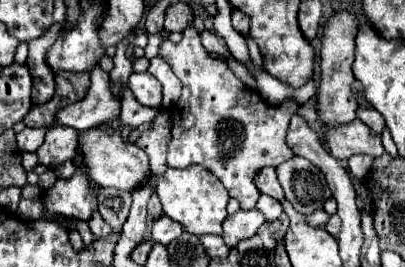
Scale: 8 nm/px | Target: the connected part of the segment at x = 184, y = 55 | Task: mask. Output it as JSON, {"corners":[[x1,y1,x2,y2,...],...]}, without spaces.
{"corners":[[192,24,184,30,182,42,164,40,158,56,172,66,182,82,182,96,176,102,176,110,172,110,172,140,168,144,170,168,200,164,226,186,230,196,238,198,240,208,254,208,260,196,254,184,256,172,264,166,278,166,290,160,286,132,298,104,286,100,282,106,270,106,258,92,248,86,244,88,226,62,206,52]]}

